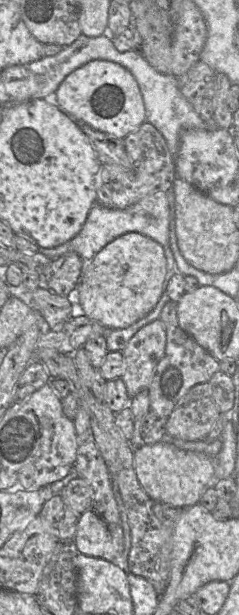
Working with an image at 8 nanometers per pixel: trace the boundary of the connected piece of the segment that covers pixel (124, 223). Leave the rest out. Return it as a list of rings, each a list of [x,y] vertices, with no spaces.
[[[157,192],[144,197],[136,204],[126,209],[109,209],[99,204],[94,204],[81,231],[66,243],[55,248],[39,248],[39,253],[51,260],[56,259],[67,252],[76,252],[82,260],[90,261],[99,251],[117,237],[128,233],[136,232],[148,236],[158,242],[164,249],[166,257],[166,277],[163,284],[163,291],[167,292],[167,284],[170,278],[178,271],[169,241],[170,208],[167,193]]]

